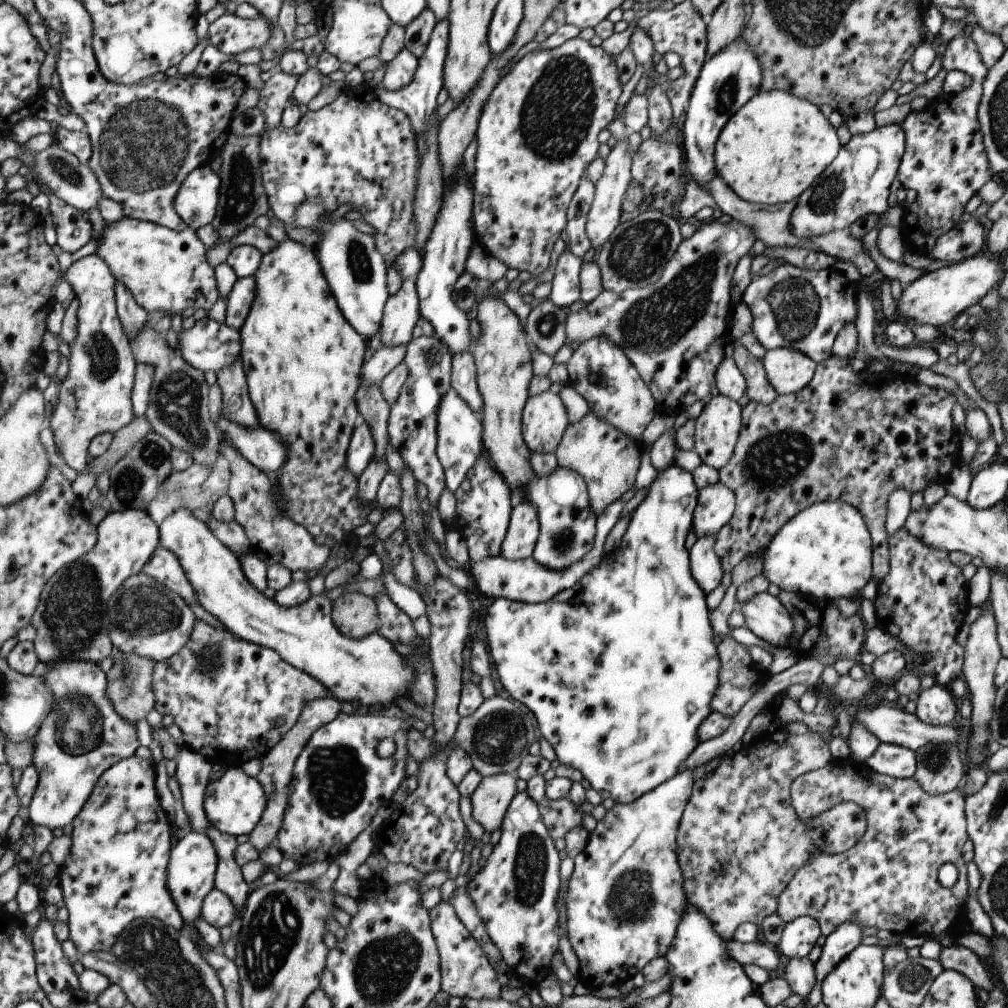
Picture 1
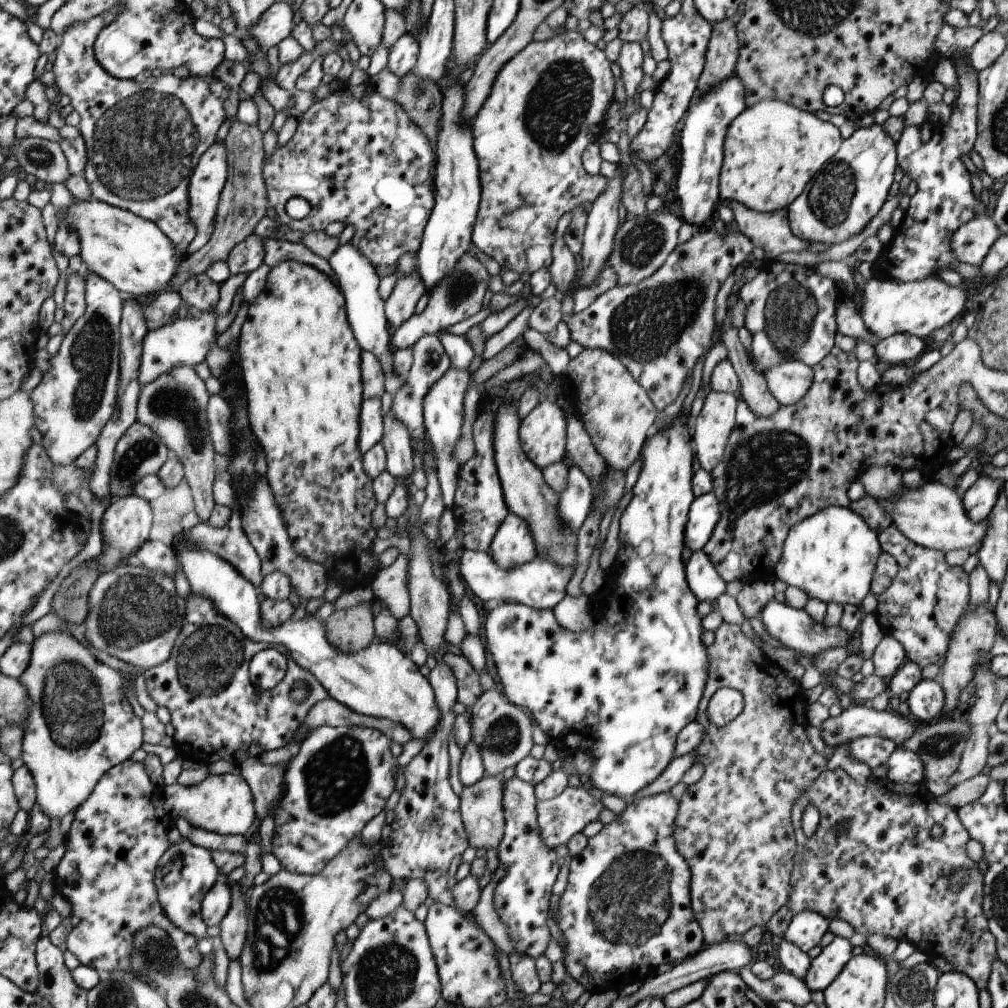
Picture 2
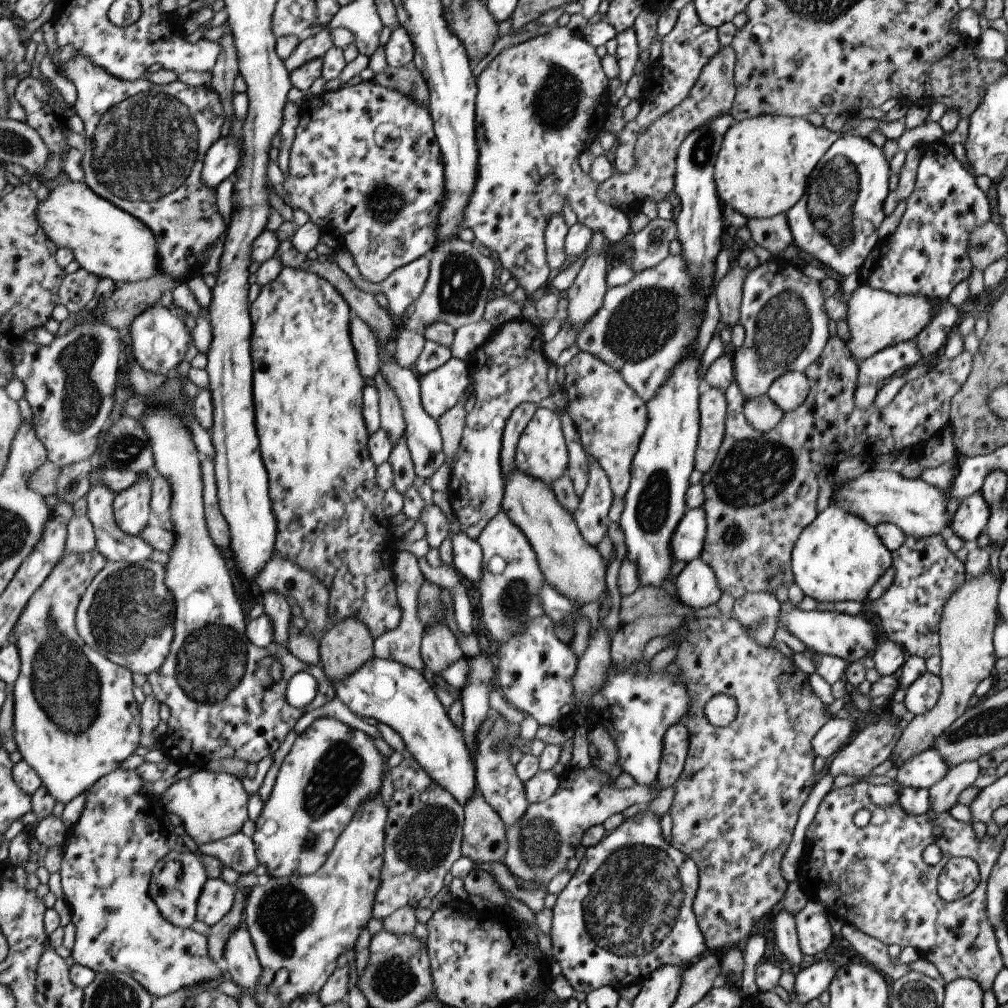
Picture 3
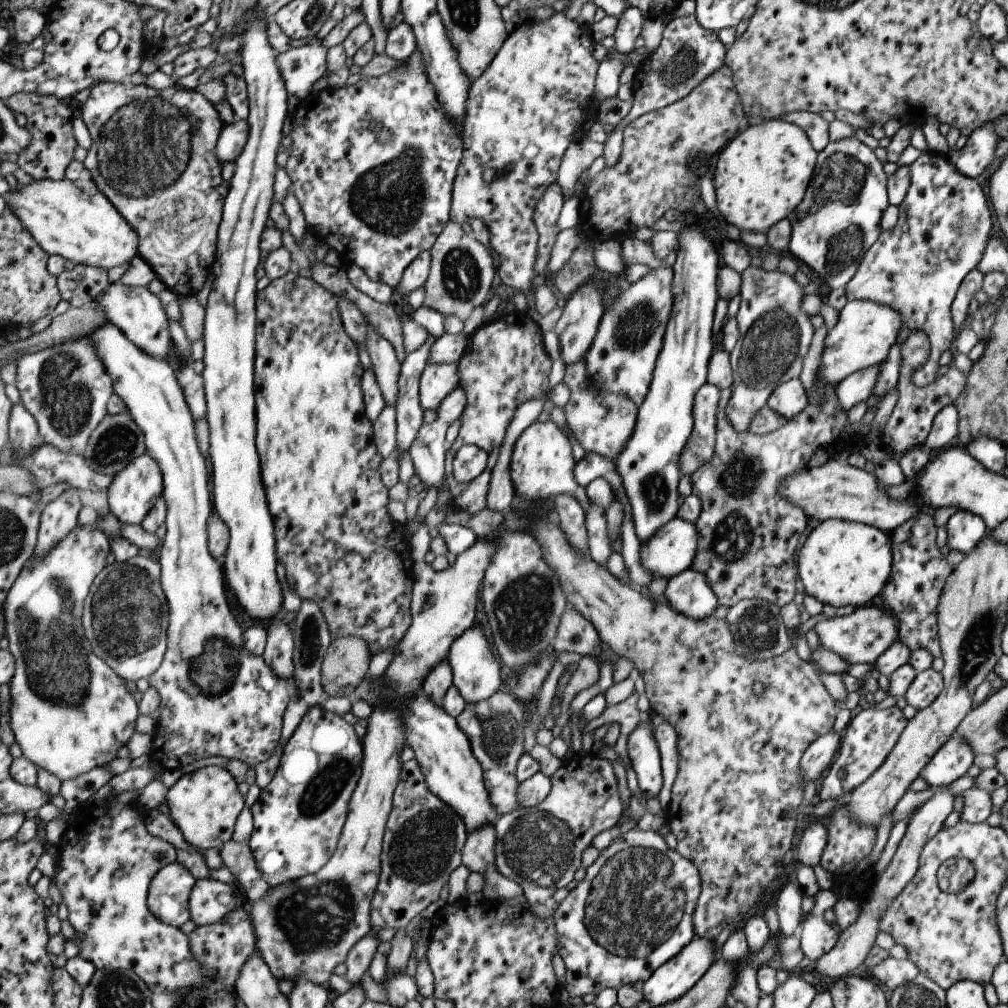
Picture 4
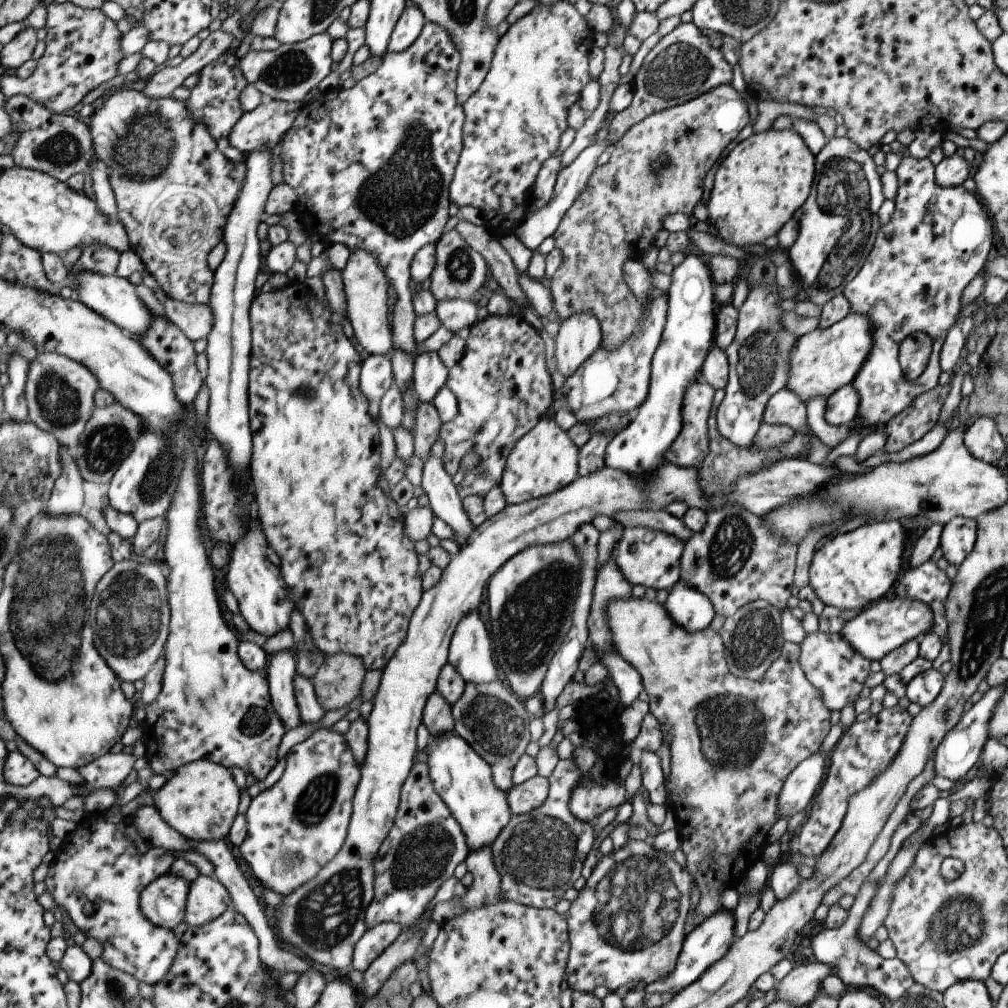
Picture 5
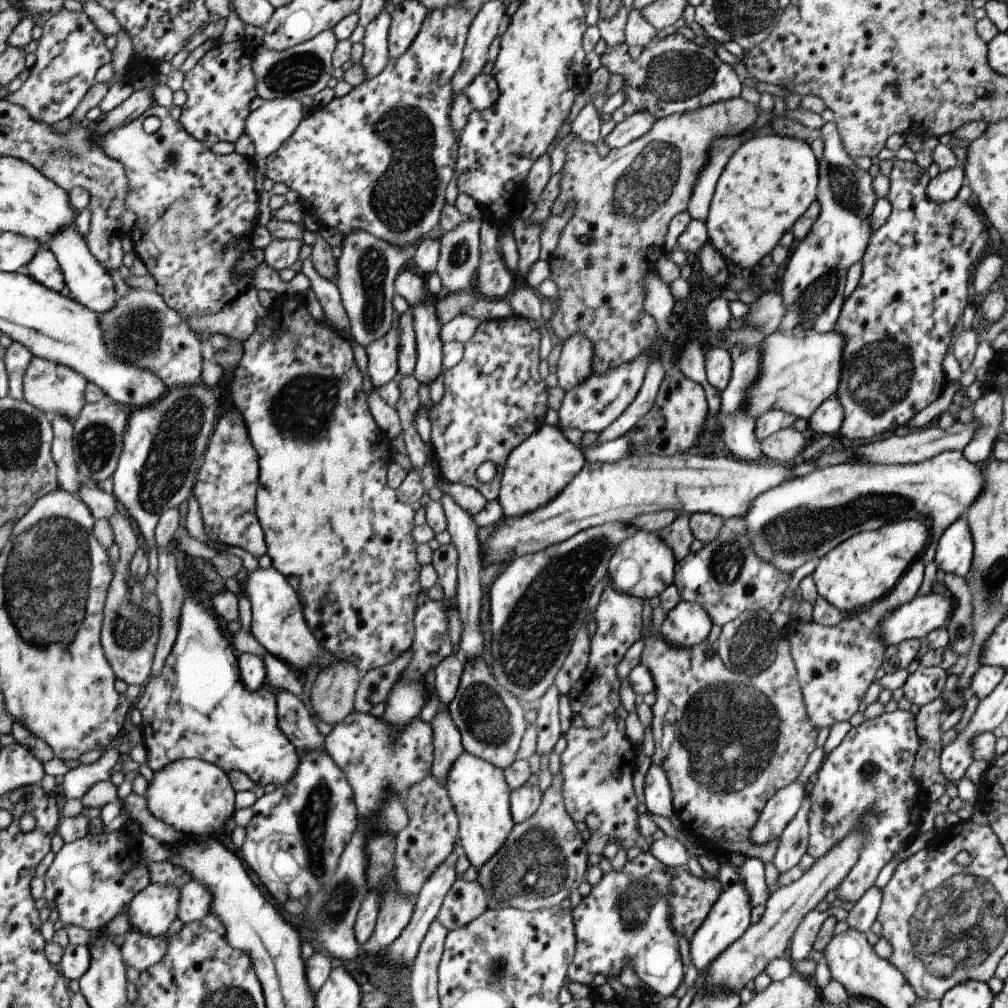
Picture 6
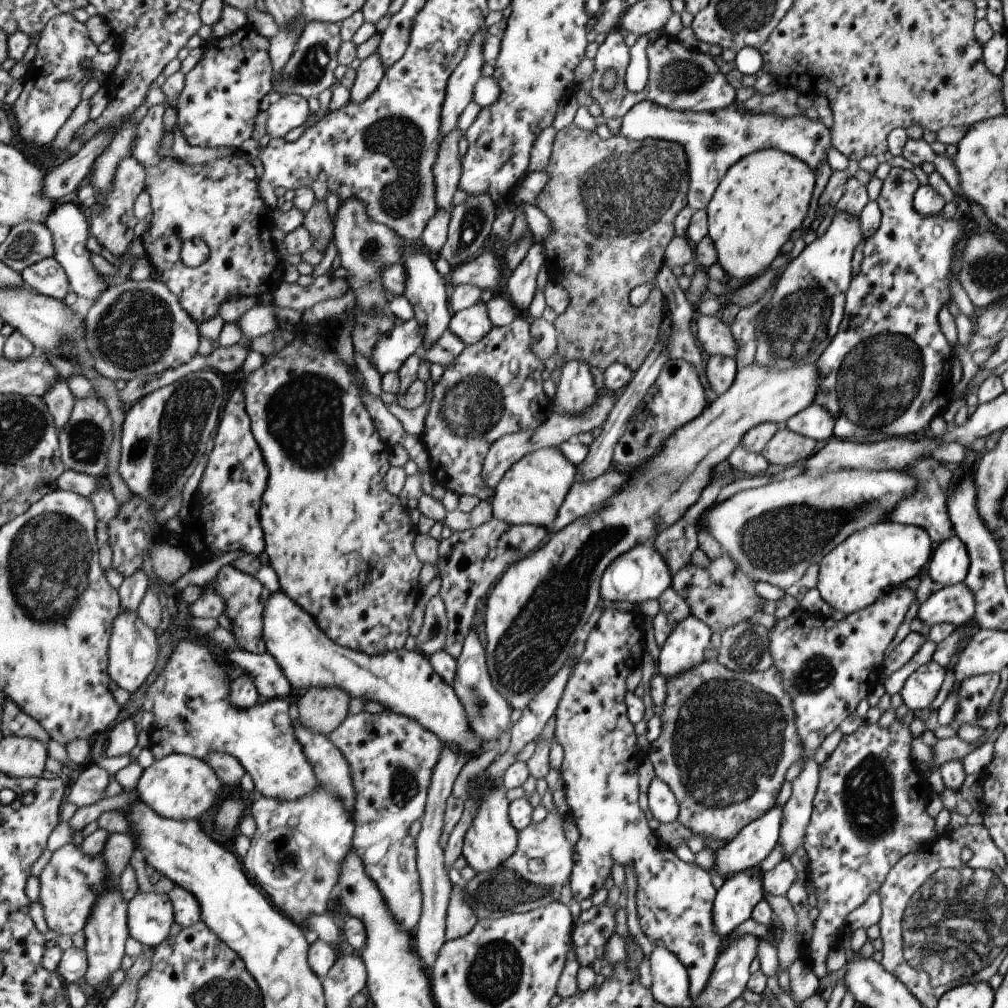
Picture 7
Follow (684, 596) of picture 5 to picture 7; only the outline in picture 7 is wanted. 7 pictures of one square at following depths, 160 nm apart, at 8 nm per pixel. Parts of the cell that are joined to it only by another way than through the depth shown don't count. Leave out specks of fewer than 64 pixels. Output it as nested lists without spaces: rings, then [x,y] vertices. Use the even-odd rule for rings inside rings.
[[[689,614],[678,623],[659,648],[658,674],[665,679],[693,669],[705,660],[703,652],[709,645],[710,628]]]

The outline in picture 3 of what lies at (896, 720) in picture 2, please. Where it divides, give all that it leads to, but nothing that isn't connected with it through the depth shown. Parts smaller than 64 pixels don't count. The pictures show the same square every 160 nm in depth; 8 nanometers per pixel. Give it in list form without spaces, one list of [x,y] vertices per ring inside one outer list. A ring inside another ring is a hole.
[[[832,716],[813,735],[810,745],[815,757],[828,761],[855,732],[855,727],[848,719]]]

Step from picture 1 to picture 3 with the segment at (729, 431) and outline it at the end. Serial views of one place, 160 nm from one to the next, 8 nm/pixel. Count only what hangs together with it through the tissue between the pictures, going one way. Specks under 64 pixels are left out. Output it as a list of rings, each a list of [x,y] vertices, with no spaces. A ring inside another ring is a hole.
[[[709,387],[698,395],[698,435],[693,470],[704,475],[715,460],[724,431],[726,400],[724,391]]]

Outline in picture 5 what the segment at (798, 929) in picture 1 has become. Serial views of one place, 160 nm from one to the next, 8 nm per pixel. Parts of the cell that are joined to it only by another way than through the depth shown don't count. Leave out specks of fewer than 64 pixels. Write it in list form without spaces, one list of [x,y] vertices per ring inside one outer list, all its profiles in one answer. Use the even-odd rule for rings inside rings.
[[[865,881],[858,890],[843,924],[834,929],[825,929],[820,925],[805,943],[811,947],[812,957],[815,957],[819,963],[825,963],[825,966],[830,968],[830,972],[842,980],[847,988],[873,988],[891,1002],[895,1002],[914,983],[909,971],[897,957],[881,958],[876,950],[874,951],[858,937],[861,917],[873,898],[875,888],[877,888],[877,881]]]

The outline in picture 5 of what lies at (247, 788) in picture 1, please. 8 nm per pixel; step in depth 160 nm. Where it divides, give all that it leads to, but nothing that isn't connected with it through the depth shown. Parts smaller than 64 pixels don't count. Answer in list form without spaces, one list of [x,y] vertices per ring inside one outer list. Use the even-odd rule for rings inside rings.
[[[200,760],[183,765],[153,793],[154,805],[165,822],[195,841],[227,838],[240,813],[242,791],[239,790],[231,769],[216,762]]]

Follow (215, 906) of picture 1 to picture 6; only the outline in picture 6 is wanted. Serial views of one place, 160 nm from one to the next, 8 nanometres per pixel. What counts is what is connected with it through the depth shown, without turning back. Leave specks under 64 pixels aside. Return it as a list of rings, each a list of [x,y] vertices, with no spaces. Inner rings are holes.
[[[192,880],[181,887],[178,918],[184,925],[199,922],[212,913],[212,891],[204,884]]]

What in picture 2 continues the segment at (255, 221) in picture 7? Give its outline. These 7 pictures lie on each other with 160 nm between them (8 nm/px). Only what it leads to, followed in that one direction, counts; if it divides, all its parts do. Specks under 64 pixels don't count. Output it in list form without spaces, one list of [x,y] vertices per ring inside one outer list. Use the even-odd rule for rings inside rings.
[[[96,16],[86,23],[74,23],[68,29],[68,32],[62,36],[62,43],[56,50],[56,59],[53,62],[53,70],[56,76],[55,88],[60,93],[69,96],[69,104],[72,105],[73,110],[79,112],[82,118],[79,127],[88,148],[88,163],[83,177],[89,185],[92,194],[91,198],[109,203],[111,206],[130,210],[137,216],[156,222],[157,226],[160,226],[161,230],[172,239],[176,250],[184,257],[188,256],[189,248],[192,246],[192,242],[196,240],[198,233],[198,228],[190,215],[190,211],[192,210],[192,204],[190,203],[190,184],[201,157],[208,152],[210,146],[216,144],[217,132],[219,132],[219,128],[225,124],[225,120],[229,118],[224,105],[230,93],[229,89],[224,85],[224,82],[221,82],[215,76],[215,74],[204,77],[189,75],[184,79],[173,76],[173,72],[168,72],[167,74],[158,77],[145,75],[140,79],[131,80],[114,77],[112,74],[109,74],[109,71],[105,70],[104,66],[101,66],[101,63],[96,57],[96,40],[100,35],[101,30],[106,26],[107,20],[105,20],[105,16]]]

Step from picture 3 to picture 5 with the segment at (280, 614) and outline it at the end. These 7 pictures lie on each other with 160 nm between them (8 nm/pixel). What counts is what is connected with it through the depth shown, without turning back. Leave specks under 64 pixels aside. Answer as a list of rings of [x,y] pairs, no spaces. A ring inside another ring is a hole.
[[[283,650],[270,656],[267,668],[268,681],[272,691],[272,701],[287,730],[304,723],[295,694],[295,675],[298,664],[293,654]]]

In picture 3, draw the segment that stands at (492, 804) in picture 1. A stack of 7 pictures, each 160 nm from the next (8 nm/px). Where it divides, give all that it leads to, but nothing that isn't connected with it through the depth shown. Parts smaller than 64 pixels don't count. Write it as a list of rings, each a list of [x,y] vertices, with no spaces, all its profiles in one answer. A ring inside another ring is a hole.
[[[477,790],[462,809],[464,821],[461,827],[461,857],[474,863],[500,862],[506,849],[504,822]]]

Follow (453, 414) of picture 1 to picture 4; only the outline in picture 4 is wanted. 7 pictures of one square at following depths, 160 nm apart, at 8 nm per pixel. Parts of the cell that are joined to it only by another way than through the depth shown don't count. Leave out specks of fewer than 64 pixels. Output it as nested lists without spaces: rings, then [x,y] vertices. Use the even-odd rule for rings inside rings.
[[[426,363],[418,380],[418,401],[422,410],[442,411],[444,402],[457,386],[456,363]]]

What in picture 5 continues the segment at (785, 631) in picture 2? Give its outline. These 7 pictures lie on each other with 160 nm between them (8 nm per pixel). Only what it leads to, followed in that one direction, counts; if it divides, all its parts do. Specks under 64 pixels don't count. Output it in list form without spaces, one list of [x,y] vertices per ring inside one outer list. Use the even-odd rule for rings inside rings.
[[[882,598],[863,608],[861,612],[847,621],[839,634],[868,661],[880,660],[885,654],[895,650],[904,642],[920,639],[932,628],[933,614],[925,602],[912,598]]]

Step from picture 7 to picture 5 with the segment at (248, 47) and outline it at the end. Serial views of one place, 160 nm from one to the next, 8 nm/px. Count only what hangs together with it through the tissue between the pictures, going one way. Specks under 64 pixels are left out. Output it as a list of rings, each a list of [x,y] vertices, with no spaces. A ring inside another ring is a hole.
[[[234,50],[225,51],[217,60],[203,67],[199,80],[185,101],[188,111],[198,125],[205,125],[214,138],[223,144],[228,141],[232,130],[246,113],[241,102],[248,80],[242,71],[241,58],[235,56]]]

